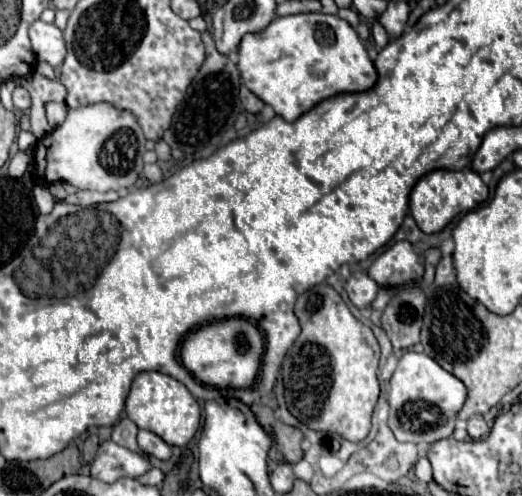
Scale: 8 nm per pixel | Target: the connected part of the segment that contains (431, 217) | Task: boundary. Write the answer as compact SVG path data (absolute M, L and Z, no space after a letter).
M439 169L439 171L425 175L413 187L411 199L409 199L409 209L411 209L411 215L417 223L417 227L423 233L429 235L429 233L443 231L443 227L453 217L457 217L459 213L467 213L467 211L475 209L487 197L489 197L489 189L473 169L463 169L463 171L443 171L443 169Z

